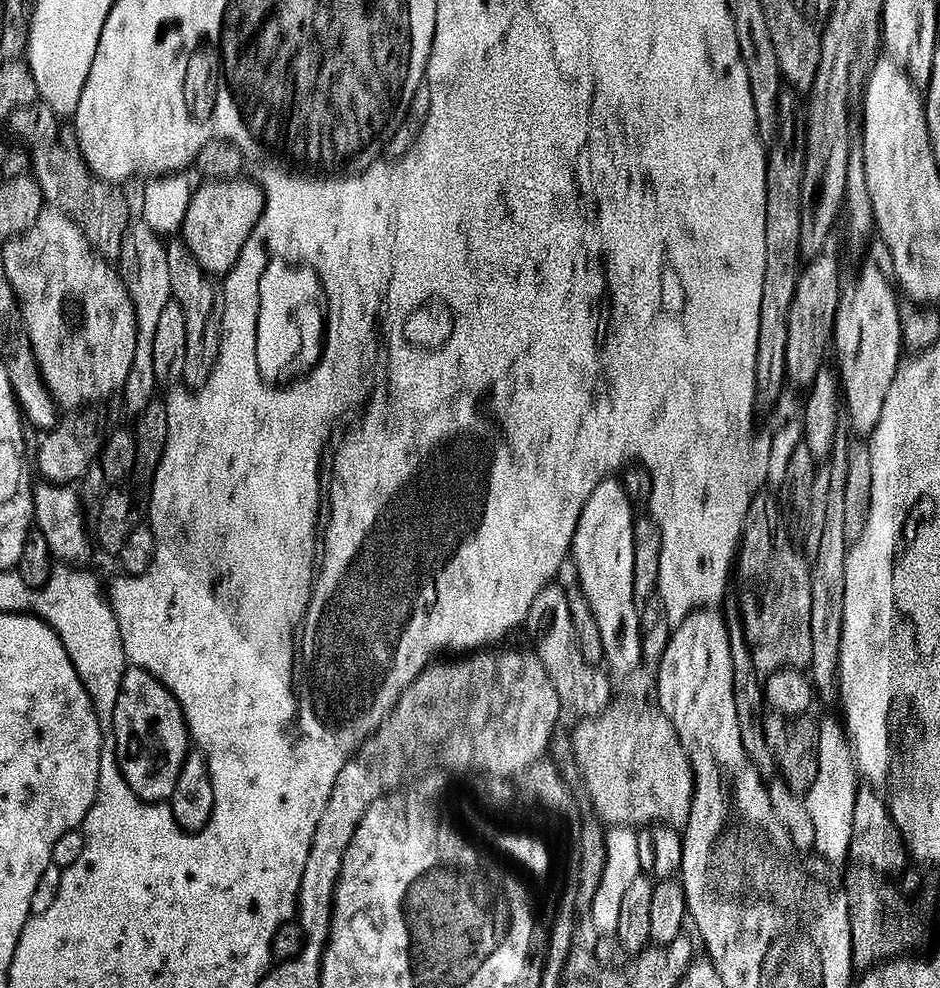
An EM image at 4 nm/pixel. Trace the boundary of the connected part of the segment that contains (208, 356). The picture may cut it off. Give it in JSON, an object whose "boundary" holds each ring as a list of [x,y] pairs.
{"boundary":[[[188,258],[184,265],[179,265],[174,276],[174,296],[188,316],[188,361],[184,367],[184,380],[199,385],[212,376],[220,363],[220,349],[224,338],[226,319],[226,296],[209,273],[196,262]]]}

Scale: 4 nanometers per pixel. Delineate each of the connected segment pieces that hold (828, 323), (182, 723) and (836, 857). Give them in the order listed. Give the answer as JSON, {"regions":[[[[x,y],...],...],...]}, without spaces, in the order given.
{"regions":[[[[821,254],[811,261],[812,264],[803,269],[800,273],[800,281],[798,282],[798,290],[794,294],[794,306],[790,306],[790,338],[786,342],[786,370],[788,371],[787,383],[789,385],[797,384],[798,387],[803,388],[803,390],[808,390],[811,388],[812,384],[818,378],[820,371],[826,368],[826,362],[824,359],[827,358],[828,352],[830,356],[830,349],[834,344],[834,337],[836,335],[836,316],[840,312],[840,302],[842,299],[842,287],[840,288],[840,264],[835,260],[834,257],[828,256],[829,254]]],[[[129,667],[124,676],[124,686],[115,701],[116,704],[116,748],[120,751],[118,763],[124,780],[132,788],[132,791],[141,800],[149,802],[171,801],[176,787],[180,781],[180,775],[184,772],[184,766],[188,763],[190,749],[190,724],[184,718],[184,710],[169,690],[168,685],[157,680],[155,676],[144,671],[143,668]]],[[[823,725],[820,731],[818,776],[805,797],[804,805],[814,824],[815,853],[833,866],[840,866],[850,856],[857,789],[856,768],[852,765],[849,742],[836,725]]]]}

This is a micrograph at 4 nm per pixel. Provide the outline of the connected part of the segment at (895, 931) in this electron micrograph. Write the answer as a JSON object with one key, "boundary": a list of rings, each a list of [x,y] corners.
{"boundary":[[[852,866],[843,877],[844,891],[848,894],[850,906],[850,926],[852,927],[852,962],[857,969],[871,970],[887,961],[903,957],[920,940],[920,924],[907,904],[906,896],[894,883],[891,884],[887,875],[865,866]]]}

